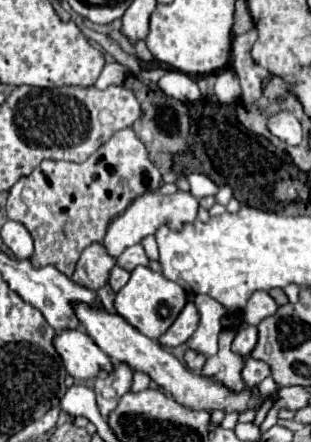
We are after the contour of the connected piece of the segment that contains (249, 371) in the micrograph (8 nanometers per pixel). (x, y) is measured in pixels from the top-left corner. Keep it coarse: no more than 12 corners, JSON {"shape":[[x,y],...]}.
{"shape":[[246,358],[242,378],[246,386],[258,386],[270,376],[270,366]]}

